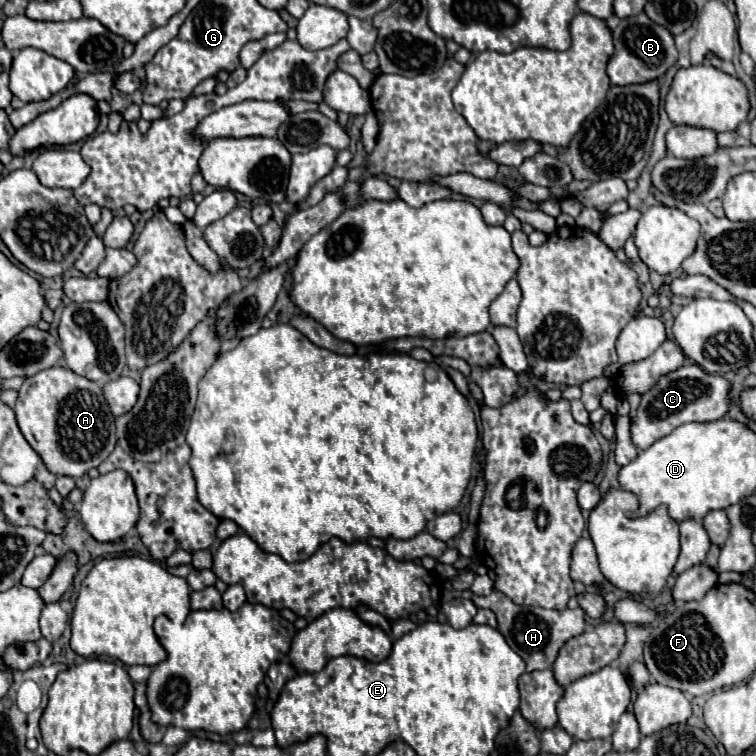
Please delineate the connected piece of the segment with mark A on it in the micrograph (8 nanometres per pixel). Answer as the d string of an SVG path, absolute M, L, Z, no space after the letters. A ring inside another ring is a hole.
M54 366L26 378L14 412L24 438L56 476L80 478L106 460L116 446L114 416L102 388L64 366Z

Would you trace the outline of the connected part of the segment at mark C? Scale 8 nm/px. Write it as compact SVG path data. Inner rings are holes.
M692 362L670 372L668 376L662 376L660 382L642 396L636 420L630 428L634 446L648 448L656 440L670 434L674 428L688 422L712 422L724 418L730 408L728 394L730 394L730 382L724 376L708 374L704 372L704 368Z

